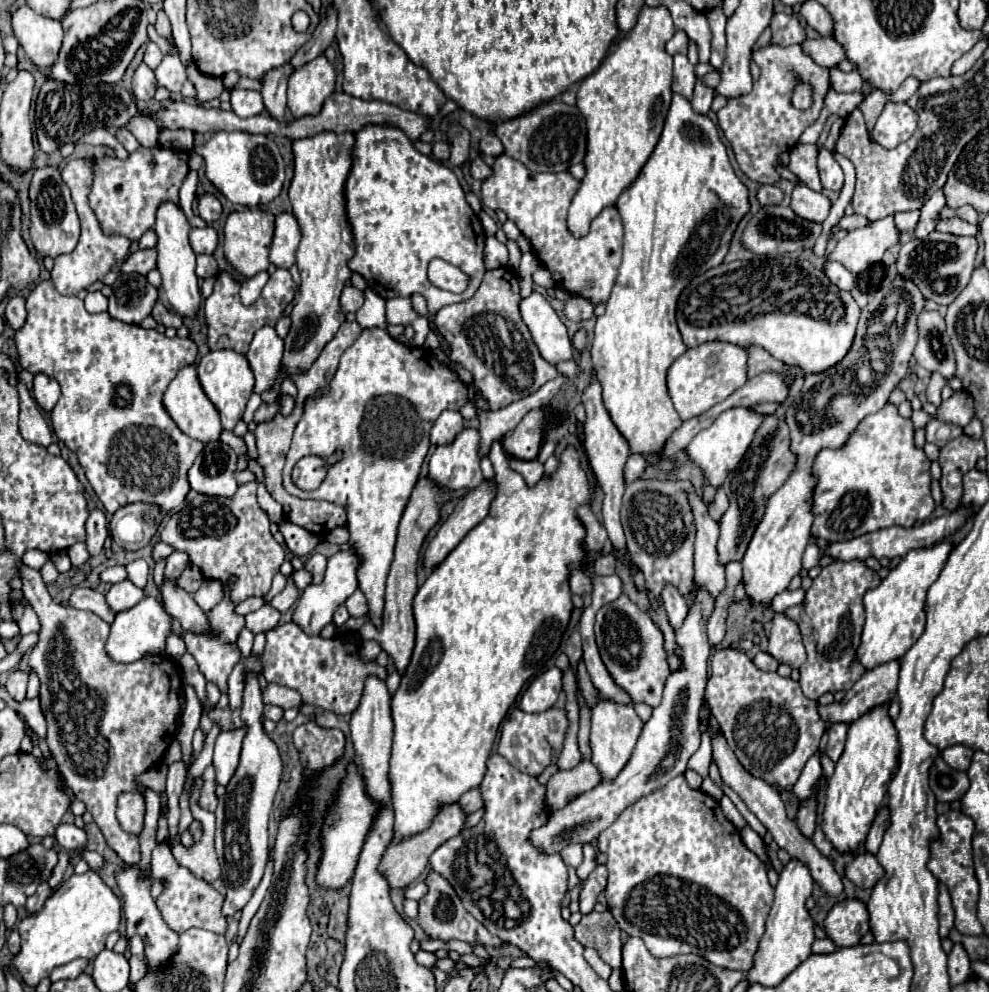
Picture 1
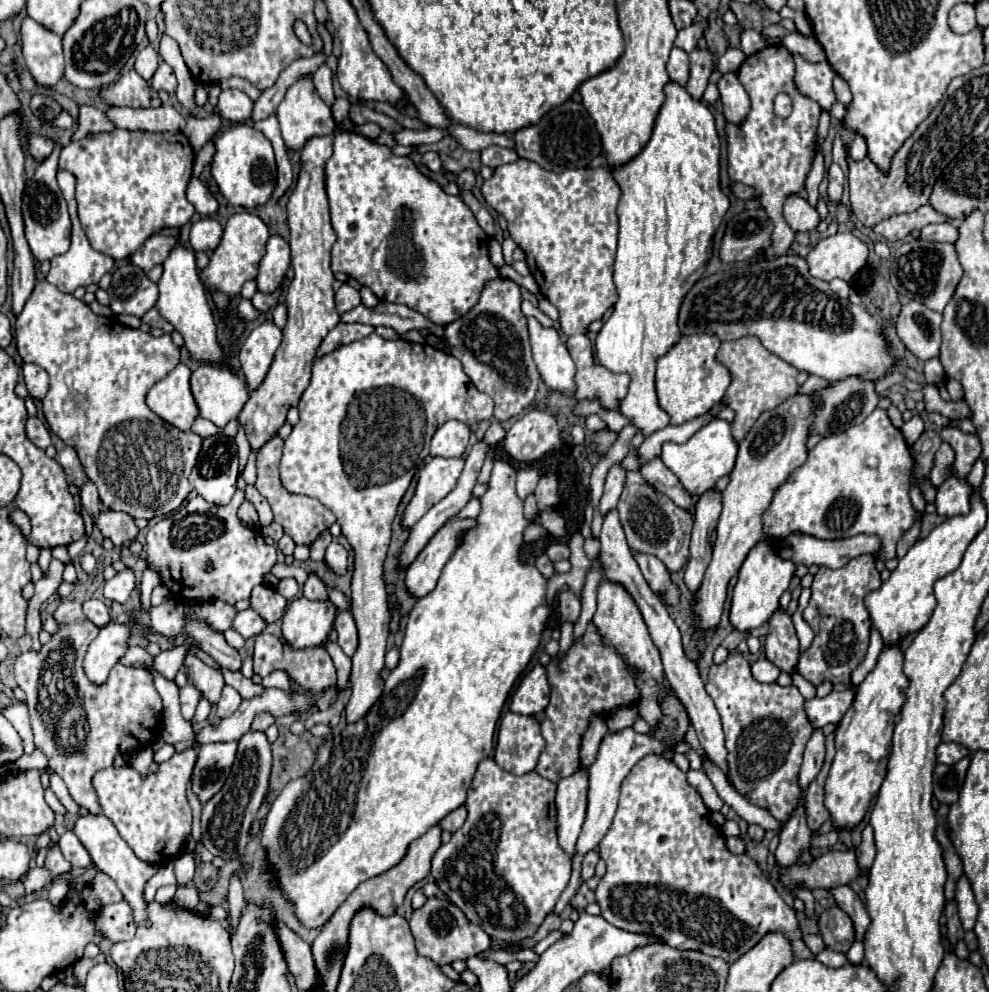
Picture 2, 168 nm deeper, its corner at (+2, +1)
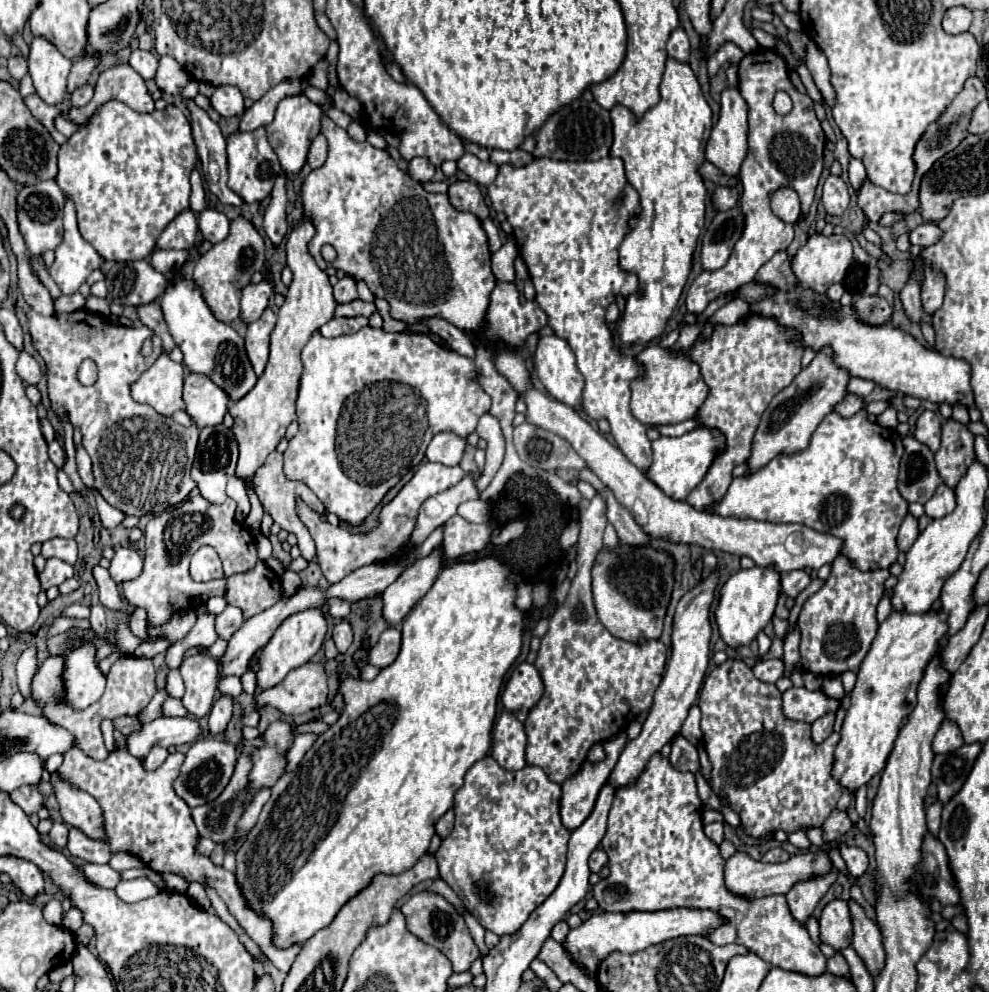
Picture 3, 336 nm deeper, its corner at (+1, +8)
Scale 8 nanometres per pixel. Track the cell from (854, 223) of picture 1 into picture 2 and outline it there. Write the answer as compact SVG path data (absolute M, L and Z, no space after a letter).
M923 205L921 209L913 211L913 213L903 213L903 215L893 215L885 221L879 221L873 231L887 237L887 241L901 241L907 235L911 235L911 231L915 229L923 229L929 223L947 223L949 217L945 217L943 213L937 213L931 205Z

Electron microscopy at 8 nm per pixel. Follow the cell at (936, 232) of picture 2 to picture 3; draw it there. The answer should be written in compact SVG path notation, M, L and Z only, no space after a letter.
M924 222L910 232L910 244L914 248L924 248L924 246L930 246L930 244L938 242L940 236L942 236L942 232L934 222Z

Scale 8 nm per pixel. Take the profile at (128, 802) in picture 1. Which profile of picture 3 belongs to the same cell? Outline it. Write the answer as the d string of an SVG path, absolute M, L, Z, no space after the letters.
M72 748L64 754L64 764L58 768L58 772L64 778L68 778L74 786L78 786L80 790L86 790L90 796L98 800L104 816L102 826L106 830L106 840L112 852L122 850L122 852L134 854L154 872L174 872L190 882L200 882L204 886L214 888L218 896L226 902L230 914L240 922L246 934L262 948L262 952L270 958L270 962L278 970L288 972L296 954L300 952L300 944L294 944L288 950L274 948L270 920L266 920L264 916L248 908L238 888L234 872L228 872L222 866L214 866L208 856L202 856L196 852L198 830L190 816L190 808L172 790L172 784L180 774L182 760L184 760L184 754L176 752L176 754L170 754L168 760L156 772L146 772L140 760L130 756L128 752L116 750L116 752L110 752L106 760L94 760L86 756L82 750Z

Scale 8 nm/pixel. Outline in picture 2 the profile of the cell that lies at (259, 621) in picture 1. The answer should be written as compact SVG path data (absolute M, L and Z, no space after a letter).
M255 609L239 611L237 617L235 617L235 621L233 621L233 629L237 629L245 639L263 633L265 627L267 627L265 621L261 621L261 617L257 617Z

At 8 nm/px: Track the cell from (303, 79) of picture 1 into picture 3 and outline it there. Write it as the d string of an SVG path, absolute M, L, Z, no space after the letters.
M304 94L288 96L278 104L276 116L274 116L272 124L266 126L266 132L268 132L270 146L274 148L274 152L280 158L282 172L286 174L286 178L296 178L300 174L302 166L306 164L306 154L308 154L310 142L320 132L320 118L322 118L322 108L314 102L310 102Z

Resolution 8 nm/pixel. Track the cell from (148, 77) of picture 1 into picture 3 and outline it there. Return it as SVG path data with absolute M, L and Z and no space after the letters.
M120 64L120 66L112 66L110 70L100 74L96 92L86 106L70 108L70 114L68 114L70 122L84 124L98 106L102 106L110 100L120 100L136 112L154 112L154 100L148 94L148 88L146 88L146 82L142 80L142 76L128 64Z

